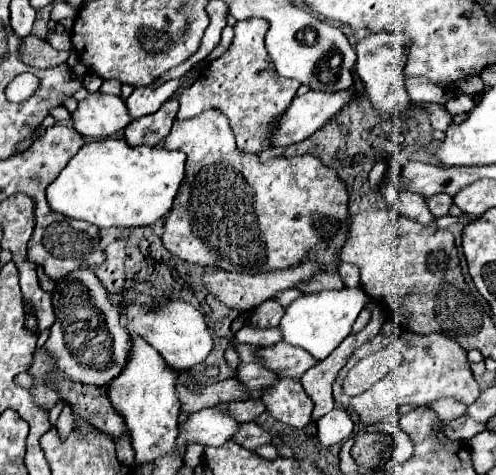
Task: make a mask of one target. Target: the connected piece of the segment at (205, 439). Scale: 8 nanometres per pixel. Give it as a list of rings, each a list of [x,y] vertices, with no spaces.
[[[204,408],[186,420],[184,428],[180,430],[178,444],[182,446],[182,452],[188,442],[222,446],[238,432],[238,428],[240,424],[228,412],[222,412],[220,408]]]

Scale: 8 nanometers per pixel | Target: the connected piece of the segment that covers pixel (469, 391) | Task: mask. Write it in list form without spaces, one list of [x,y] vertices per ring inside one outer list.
[[[438,333],[408,336],[408,348],[406,348],[406,362],[404,364],[394,368],[390,374],[386,374],[380,382],[376,382],[366,392],[358,394],[358,396],[346,396],[342,390],[342,382],[348,374],[348,370],[358,360],[362,360],[362,356],[374,354],[376,350],[372,350],[372,348],[374,348],[372,342],[358,348],[352,354],[352,358],[348,360],[348,364],[338,372],[338,378],[334,382],[334,400],[340,404],[350,404],[364,424],[380,422],[382,418],[390,416],[402,404],[412,404],[414,408],[418,408],[418,406],[428,408],[432,402],[436,402],[440,398],[454,398],[458,402],[470,406],[480,396],[480,386],[478,386],[478,382],[470,370],[470,362],[466,358],[466,352],[460,348],[460,344],[456,340],[450,340],[448,336]]]

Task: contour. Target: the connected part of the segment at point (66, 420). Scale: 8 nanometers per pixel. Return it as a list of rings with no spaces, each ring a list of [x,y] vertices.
[[[64,406],[62,414],[60,414],[58,424],[56,424],[56,430],[58,430],[58,436],[60,438],[70,436],[70,432],[72,432],[72,418],[70,418],[70,408],[68,406]]]

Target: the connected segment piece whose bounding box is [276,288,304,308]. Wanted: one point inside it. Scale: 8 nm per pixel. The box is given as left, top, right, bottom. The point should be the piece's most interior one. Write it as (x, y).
(289, 296)

